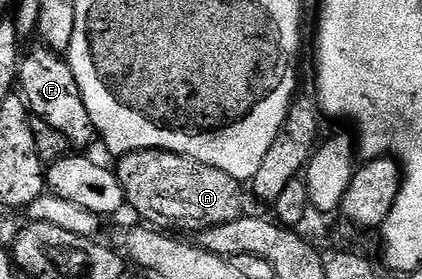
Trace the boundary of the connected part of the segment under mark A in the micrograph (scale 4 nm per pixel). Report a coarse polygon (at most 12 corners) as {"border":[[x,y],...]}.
{"border":[[177,153],[114,165],[127,208],[169,230],[242,215],[241,182]]}

